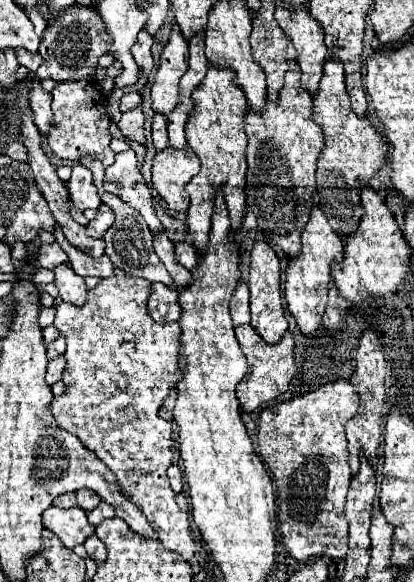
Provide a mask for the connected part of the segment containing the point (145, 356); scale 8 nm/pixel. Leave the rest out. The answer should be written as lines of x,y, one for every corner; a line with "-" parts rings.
116,268
114,276
100,280
100,284
88,290
86,304
82,308
70,306
62,302
56,308
54,326
66,338
66,368
62,382
66,384
66,392
58,398
52,398
50,410
56,422
72,432
84,442
114,474
122,488
122,492
134,502
140,504
142,512
148,516
152,528
156,528
160,542
164,548
178,552
184,560
192,560
196,554
196,544
192,540
192,530
188,522
188,514
182,512
174,500
174,490
170,488
166,468
172,462
172,424
158,416
164,398
170,390
176,388
176,382
182,380
180,370
180,324
168,322
160,324
148,314
148,296
152,292
152,284
144,278
132,278
126,272

